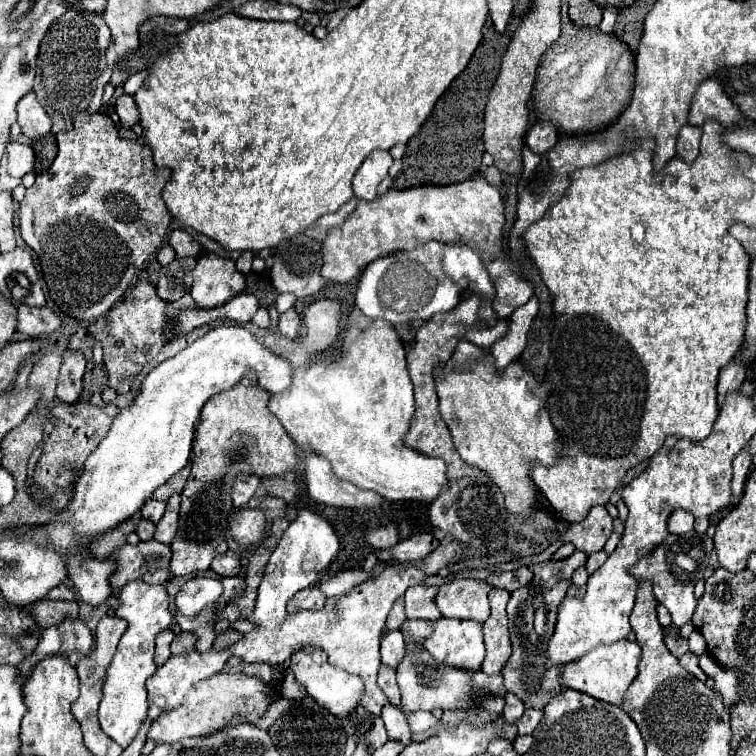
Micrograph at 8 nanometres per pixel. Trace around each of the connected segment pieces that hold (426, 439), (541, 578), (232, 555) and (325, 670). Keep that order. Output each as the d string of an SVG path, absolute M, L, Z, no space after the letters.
M470 296L466 298L466 302L462 302L456 310L448 312L448 314L440 314L434 316L432 320L428 320L416 334L416 342L414 348L408 354L408 372L410 372L410 380L414 384L414 396L416 396L416 410L414 416L410 420L410 430L404 434L404 444L434 456L434 458L442 458L446 462L446 472L448 478L462 478L462 476L476 476L478 470L468 466L460 454L456 452L456 446L452 442L452 434L446 426L446 422L442 420L440 412L438 412L438 394L436 394L436 380L434 380L434 372L438 366L444 366L450 358L450 350L452 350L452 338L462 334L468 326L476 326L478 324L478 306L480 306L480 298Z
M574 552L570 558L566 560L548 560L548 562L542 562L542 564L535 564L532 567L534 573L534 580L536 584L542 584L542 586L552 586L556 584L560 578L570 578L572 572L582 566L586 562L586 554L584 552Z
M228 550L226 554L214 558L212 562L212 570L218 574L218 576L238 576L240 574L240 556L232 550Z
M308 646L308 648L300 648L298 652L294 652L292 658L290 658L290 670L296 676L296 682L300 682L308 690L308 696L312 696L322 708L326 708L334 716L342 718L342 716L350 714L358 706L358 700L360 700L362 688L364 688L362 680L358 676L354 676L354 674L344 672L342 668L332 666L328 662L326 654L320 648Z

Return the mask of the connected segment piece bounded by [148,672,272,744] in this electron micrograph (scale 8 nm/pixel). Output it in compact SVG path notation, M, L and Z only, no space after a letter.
M220 672L208 680L202 680L194 688L194 692L184 700L182 706L160 714L150 726L148 740L162 744L162 742L178 742L190 736L204 736L208 730L222 728L236 714L240 714L244 722L254 722L266 712L270 702L272 702L270 688L264 686L258 678L250 678L246 674L222 674Z

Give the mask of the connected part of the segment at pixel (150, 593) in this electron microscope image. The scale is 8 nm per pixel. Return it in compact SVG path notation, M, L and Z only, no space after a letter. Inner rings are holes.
M132 580L114 594L118 598L116 616L128 622L126 632L120 638L118 650L114 654L112 664L108 666L104 684L102 684L102 700L98 708L98 720L102 730L122 748L134 740L140 724L146 720L148 704L146 704L146 680L156 672L154 664L154 638L158 632L170 626L170 610L168 610L168 592L164 586L150 586L142 580Z

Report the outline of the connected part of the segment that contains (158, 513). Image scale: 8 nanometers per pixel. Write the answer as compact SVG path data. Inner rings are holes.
M148 500L148 504L144 504L144 508L140 510L140 514L142 514L142 518L158 524L160 518L162 518L162 514L164 514L164 508L166 508L164 502L160 502L160 500Z

